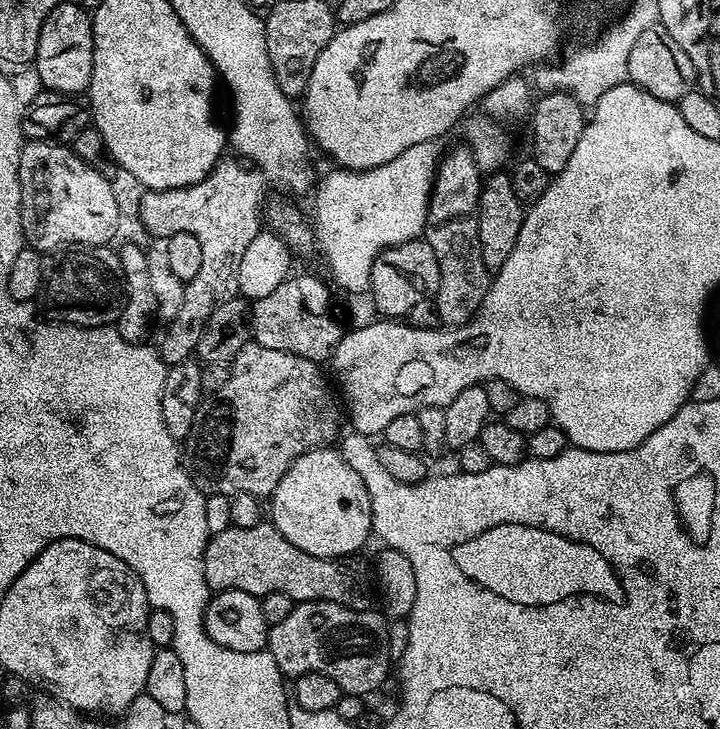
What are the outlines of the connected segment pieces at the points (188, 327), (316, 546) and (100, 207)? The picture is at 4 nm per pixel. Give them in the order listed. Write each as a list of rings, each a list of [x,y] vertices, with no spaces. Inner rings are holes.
[[[221,158],[202,182],[161,192],[145,191],[140,200],[140,220],[152,236],[194,234],[202,246],[202,266],[194,279],[185,283],[185,298],[177,316],[167,325],[158,343],[160,357],[171,366],[189,359],[202,338],[202,330],[222,302],[238,293],[238,262],[246,246],[262,230],[260,207],[264,204],[266,177],[259,168],[240,158]]]
[[[321,446],[304,452],[282,474],[282,482],[272,491],[271,523],[287,540],[294,542],[298,550],[314,554],[318,558],[338,560],[342,556],[356,556],[367,542],[372,530],[372,503],[370,494],[346,466],[339,451],[332,446]]]
[[[28,140],[20,149],[18,182],[24,239],[27,247],[41,254],[65,246],[107,245],[120,224],[113,181],[82,162],[67,143]]]

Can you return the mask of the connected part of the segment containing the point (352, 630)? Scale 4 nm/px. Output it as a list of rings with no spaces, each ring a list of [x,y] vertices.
[[[302,600],[293,603],[290,615],[283,622],[269,627],[266,650],[272,655],[274,662],[278,662],[285,677],[295,678],[311,672],[326,674],[326,678],[334,678],[334,682],[338,682],[341,693],[371,697],[370,694],[375,688],[383,686],[390,665],[387,646],[388,624],[385,617],[377,612],[344,608],[340,604],[325,600]]]

